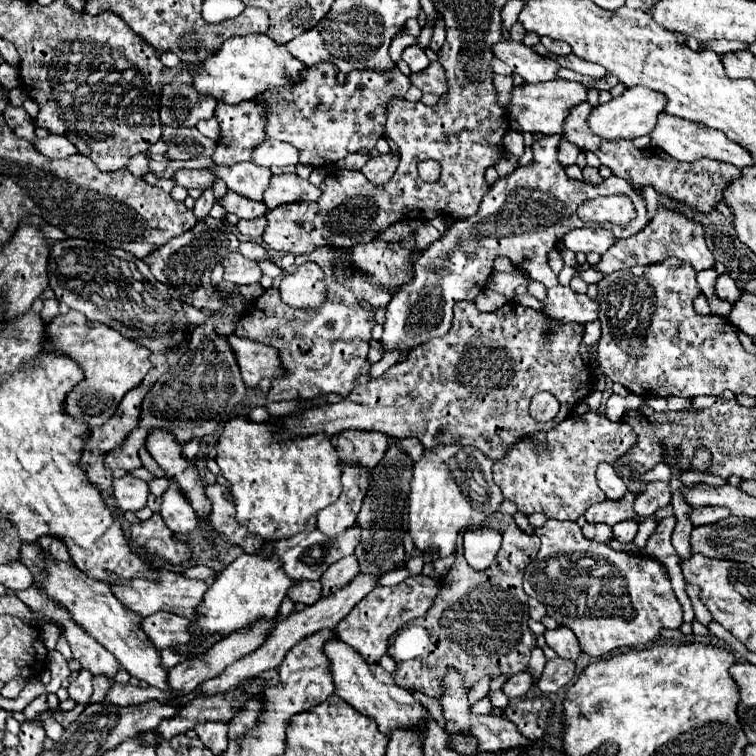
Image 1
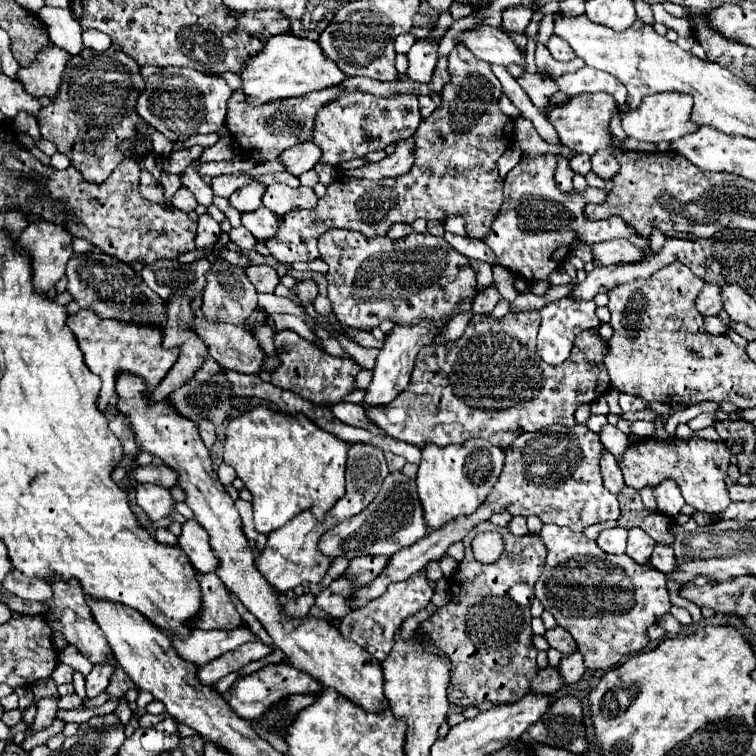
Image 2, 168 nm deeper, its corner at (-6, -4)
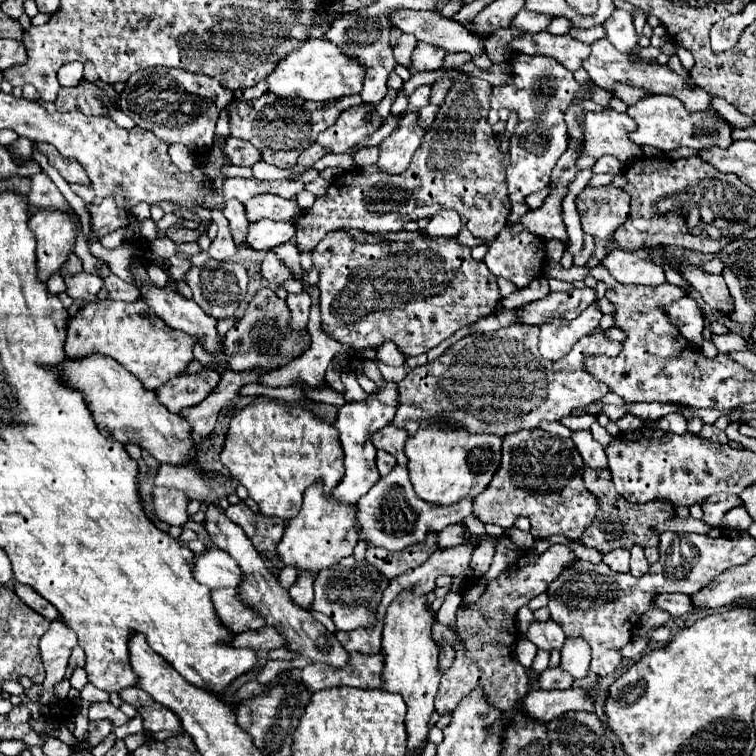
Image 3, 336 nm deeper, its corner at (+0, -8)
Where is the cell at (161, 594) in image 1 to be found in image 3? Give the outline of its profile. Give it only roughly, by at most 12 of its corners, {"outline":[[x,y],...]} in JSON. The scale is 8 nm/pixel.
{"outline":[[239,589],[211,593],[217,615],[233,633],[265,627]]}

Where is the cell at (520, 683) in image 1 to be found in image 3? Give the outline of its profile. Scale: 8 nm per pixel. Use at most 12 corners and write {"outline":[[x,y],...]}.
{"outline":[[561,667],[539,675],[541,689],[571,689],[573,677]]}

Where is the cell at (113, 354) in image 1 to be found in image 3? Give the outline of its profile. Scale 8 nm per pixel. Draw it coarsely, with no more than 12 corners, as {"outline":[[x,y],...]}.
{"outline":[[141,299],[97,301],[65,353],[109,355],[155,391],[185,373],[195,337]]}

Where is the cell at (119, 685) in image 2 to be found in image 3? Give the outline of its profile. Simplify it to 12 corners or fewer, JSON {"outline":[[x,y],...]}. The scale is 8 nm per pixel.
{"outline":[[123,689],[147,731],[181,733],[171,709],[157,705],[143,689]]}

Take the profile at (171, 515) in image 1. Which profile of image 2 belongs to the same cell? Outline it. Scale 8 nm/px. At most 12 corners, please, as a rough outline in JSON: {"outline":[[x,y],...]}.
{"outline":[[195,519],[183,523],[179,545],[201,573],[215,571],[209,535]]}

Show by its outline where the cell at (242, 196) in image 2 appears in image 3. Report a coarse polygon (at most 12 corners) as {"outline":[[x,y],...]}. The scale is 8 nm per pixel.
{"outline":[[227,201],[225,213],[235,245],[245,243],[247,221],[241,201]]}

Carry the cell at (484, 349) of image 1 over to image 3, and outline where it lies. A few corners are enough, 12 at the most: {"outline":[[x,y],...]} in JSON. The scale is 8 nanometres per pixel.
{"outline":[[517,323],[459,339],[399,383],[393,425],[505,437],[607,395],[597,331],[545,361]]}

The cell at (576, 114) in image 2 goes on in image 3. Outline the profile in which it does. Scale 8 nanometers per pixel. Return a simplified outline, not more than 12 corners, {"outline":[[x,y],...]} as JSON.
{"outline":[[605,109],[583,119],[581,155],[641,159],[627,113]]}

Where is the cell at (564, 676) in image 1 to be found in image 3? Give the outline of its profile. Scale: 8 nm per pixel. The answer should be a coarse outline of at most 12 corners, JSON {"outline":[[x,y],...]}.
{"outline":[[567,637],[561,669],[575,679],[587,675],[591,649],[581,637]]}

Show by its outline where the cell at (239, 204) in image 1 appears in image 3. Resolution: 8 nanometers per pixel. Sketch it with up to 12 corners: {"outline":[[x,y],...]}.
{"outline":[[293,221],[249,225],[253,249],[273,249],[293,239]]}

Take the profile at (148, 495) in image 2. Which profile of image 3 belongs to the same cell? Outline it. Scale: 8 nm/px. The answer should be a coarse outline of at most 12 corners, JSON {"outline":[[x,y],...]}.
{"outline":[[179,489],[153,491],[155,513],[169,525],[189,521],[189,497]]}

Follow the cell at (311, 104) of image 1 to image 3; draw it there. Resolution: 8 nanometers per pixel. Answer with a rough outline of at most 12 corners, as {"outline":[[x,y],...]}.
{"outline":[[349,107],[317,137],[331,153],[347,153],[375,133],[381,115]]}

